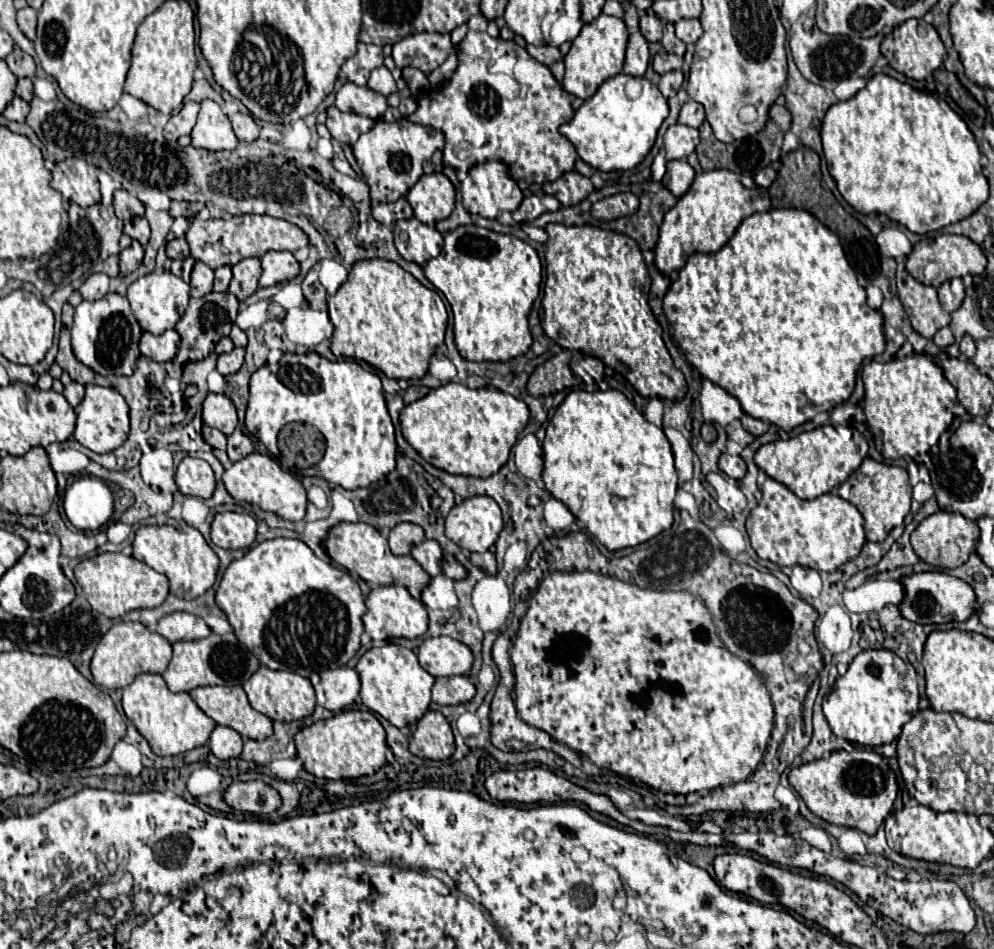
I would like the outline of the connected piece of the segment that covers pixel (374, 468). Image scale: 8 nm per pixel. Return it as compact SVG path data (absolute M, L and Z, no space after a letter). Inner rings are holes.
M310 351L304 355L286 353L278 361L278 369L272 365L260 367L250 379L246 429L266 445L284 471L290 469L304 477L316 475L344 489L368 487L396 467L394 425L386 409L380 377L354 361L328 361Z

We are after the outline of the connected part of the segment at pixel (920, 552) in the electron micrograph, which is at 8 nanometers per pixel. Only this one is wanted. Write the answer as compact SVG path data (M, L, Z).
M938 511L934 515L928 515L910 535L910 543L914 553L928 565L932 567L942 567L942 569L954 569L960 567L962 563L968 561L970 553L974 553L976 543L978 543L978 525L972 519L966 519L960 513L946 513Z

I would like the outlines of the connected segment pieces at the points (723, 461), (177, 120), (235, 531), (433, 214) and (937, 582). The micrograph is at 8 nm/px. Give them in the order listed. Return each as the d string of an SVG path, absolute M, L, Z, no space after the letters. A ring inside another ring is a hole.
M728 453L720 455L718 467L732 479L742 479L746 475L746 463L740 455L728 455Z
M184 103L180 113L172 115L164 127L166 141L176 141L180 135L190 135L192 127L196 123L198 111L200 111L200 103Z
M218 513L212 521L212 543L222 549L246 549L256 539L256 521L248 513Z
M444 173L422 175L406 195L416 219L426 225L436 225L446 219L454 209L454 197L454 185Z
M926 571L914 573L902 579L906 597L900 603L900 611L906 619L914 623L948 623L948 621L966 621L976 609L976 595L968 583L958 577L952 577L944 571Z

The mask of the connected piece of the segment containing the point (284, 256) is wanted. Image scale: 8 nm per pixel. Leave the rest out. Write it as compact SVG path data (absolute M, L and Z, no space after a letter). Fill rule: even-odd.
M268 251L262 259L262 277L260 287L272 287L282 281L294 279L300 273L300 263L290 251Z

